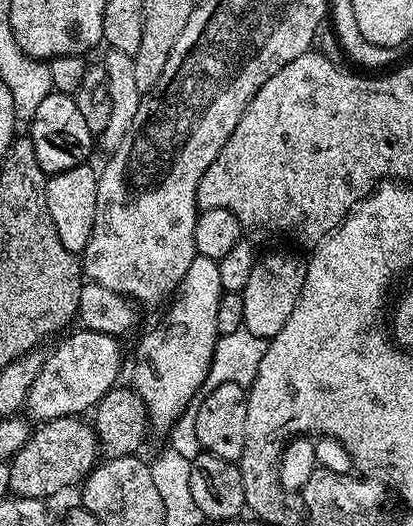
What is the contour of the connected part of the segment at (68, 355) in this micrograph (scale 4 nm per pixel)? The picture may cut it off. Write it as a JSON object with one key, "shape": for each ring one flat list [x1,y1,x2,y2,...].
{"shape":[[81,328,79,332,69,332,63,338,65,341,52,354,47,354,42,371,38,371,26,402,27,416,33,422,36,420,36,423,43,423,53,421,55,417,87,414,87,409,96,407,119,382,116,380,120,377,121,342,108,333,85,328]]}

